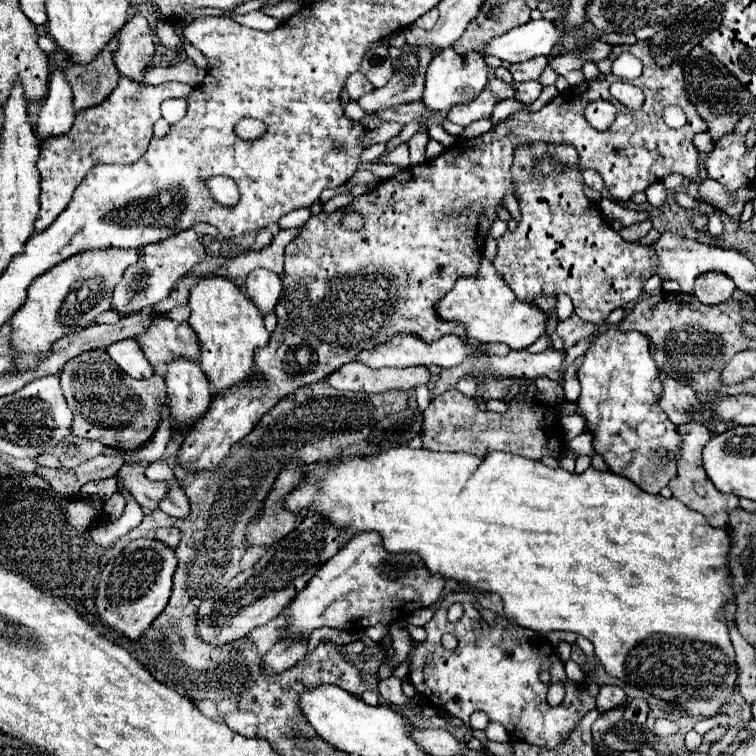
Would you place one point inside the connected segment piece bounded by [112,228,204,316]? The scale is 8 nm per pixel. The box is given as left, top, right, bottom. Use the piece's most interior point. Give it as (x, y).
(151, 279)

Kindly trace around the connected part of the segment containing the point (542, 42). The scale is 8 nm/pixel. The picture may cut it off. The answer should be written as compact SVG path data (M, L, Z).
M530 20L514 30L494 38L486 48L484 56L492 54L510 64L524 62L532 56L548 56L550 50L566 36L566 30L548 20Z

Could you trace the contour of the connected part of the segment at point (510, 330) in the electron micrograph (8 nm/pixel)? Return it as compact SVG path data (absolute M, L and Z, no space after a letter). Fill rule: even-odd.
M486 258L482 260L478 278L460 278L456 286L440 300L436 312L444 320L456 320L466 326L468 336L482 342L502 342L508 344L512 350L522 350L534 344L542 334L546 334L548 316L530 302L520 302L512 288L504 282L502 274L496 272L494 264Z

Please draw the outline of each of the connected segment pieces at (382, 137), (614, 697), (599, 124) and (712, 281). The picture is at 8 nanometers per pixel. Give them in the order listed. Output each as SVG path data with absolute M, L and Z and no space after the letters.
M384 122L382 126L378 126L376 130L370 130L366 136L364 136L364 146L372 146L372 144L378 144L378 142L388 142L390 138L394 138L396 134L400 134L400 130L404 128L404 124L398 124L398 122Z
M604 686L600 688L600 694L598 694L598 710L600 712L608 712L608 710L614 710L618 706L624 706L628 702L628 696L622 688L618 686Z
M596 100L586 106L584 112L588 123L598 131L605 131L616 118L616 108L606 100Z
M702 274L694 284L694 296L702 304L722 304L730 300L734 288L734 282L724 274Z

